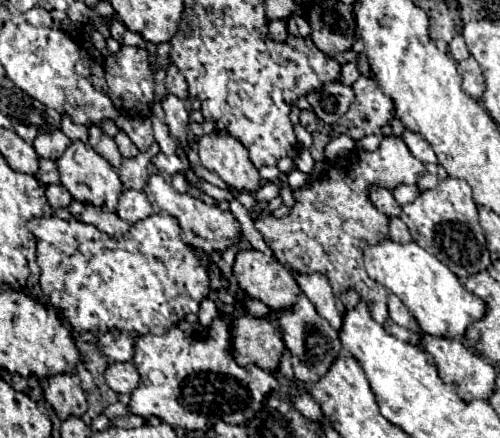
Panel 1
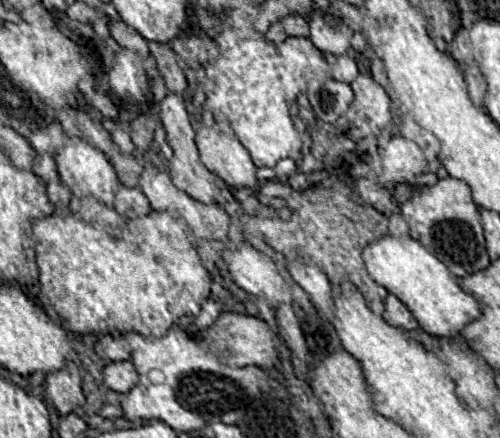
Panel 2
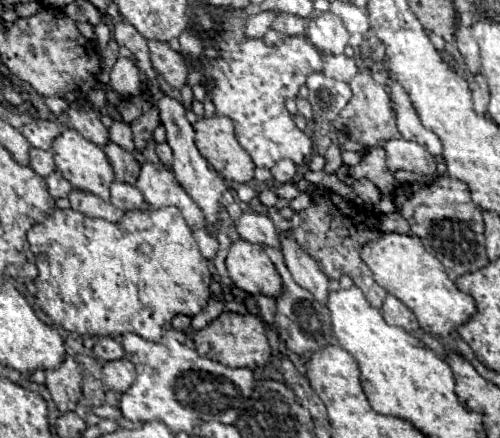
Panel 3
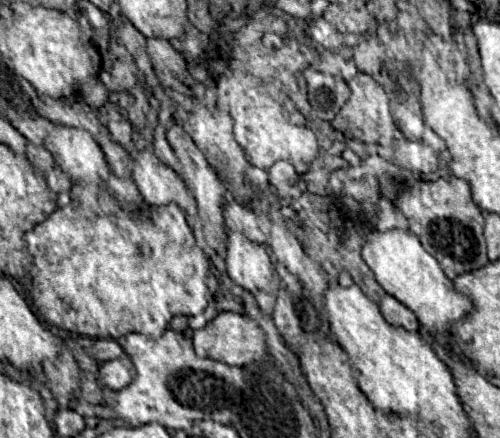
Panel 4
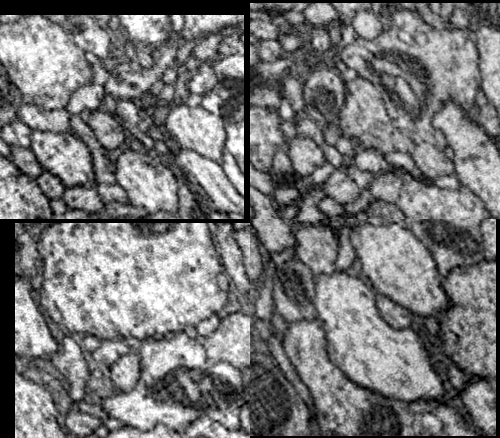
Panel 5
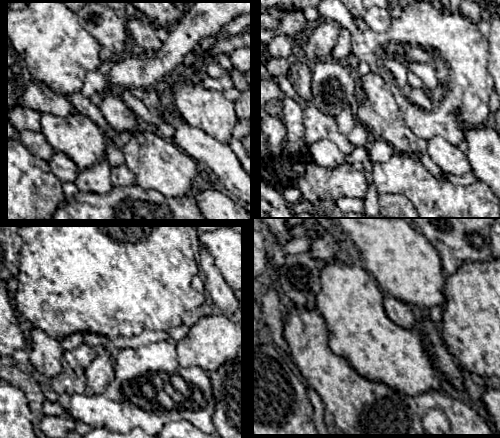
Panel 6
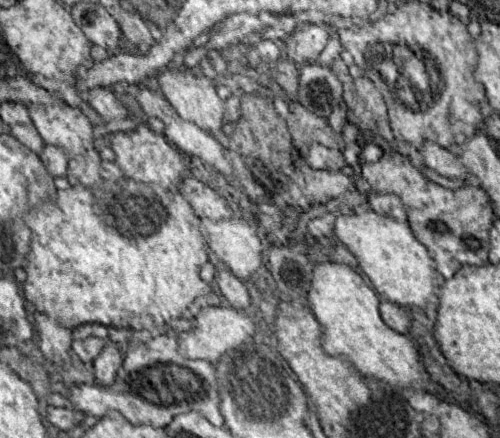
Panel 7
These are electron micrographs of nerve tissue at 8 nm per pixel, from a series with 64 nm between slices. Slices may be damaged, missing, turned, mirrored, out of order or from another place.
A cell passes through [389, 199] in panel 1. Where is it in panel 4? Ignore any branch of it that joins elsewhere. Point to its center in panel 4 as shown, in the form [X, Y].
[358, 190]

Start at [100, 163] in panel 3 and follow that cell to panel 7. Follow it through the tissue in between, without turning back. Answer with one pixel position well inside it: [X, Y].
[64, 125]

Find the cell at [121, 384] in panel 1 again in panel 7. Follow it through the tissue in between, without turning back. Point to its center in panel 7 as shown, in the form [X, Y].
[106, 364]

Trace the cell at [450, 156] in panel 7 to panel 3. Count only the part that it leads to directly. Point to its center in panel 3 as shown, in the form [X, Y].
[401, 155]

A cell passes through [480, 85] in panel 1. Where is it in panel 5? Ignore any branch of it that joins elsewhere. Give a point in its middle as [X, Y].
[489, 117]

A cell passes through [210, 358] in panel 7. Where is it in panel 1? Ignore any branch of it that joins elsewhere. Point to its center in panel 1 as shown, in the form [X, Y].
[254, 341]

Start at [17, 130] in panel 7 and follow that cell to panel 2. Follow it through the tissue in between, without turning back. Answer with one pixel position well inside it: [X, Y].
[45, 167]

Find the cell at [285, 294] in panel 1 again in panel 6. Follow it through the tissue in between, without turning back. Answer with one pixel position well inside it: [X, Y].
[233, 254]

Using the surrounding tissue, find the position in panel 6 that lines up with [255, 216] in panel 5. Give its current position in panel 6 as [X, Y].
[266, 210]

